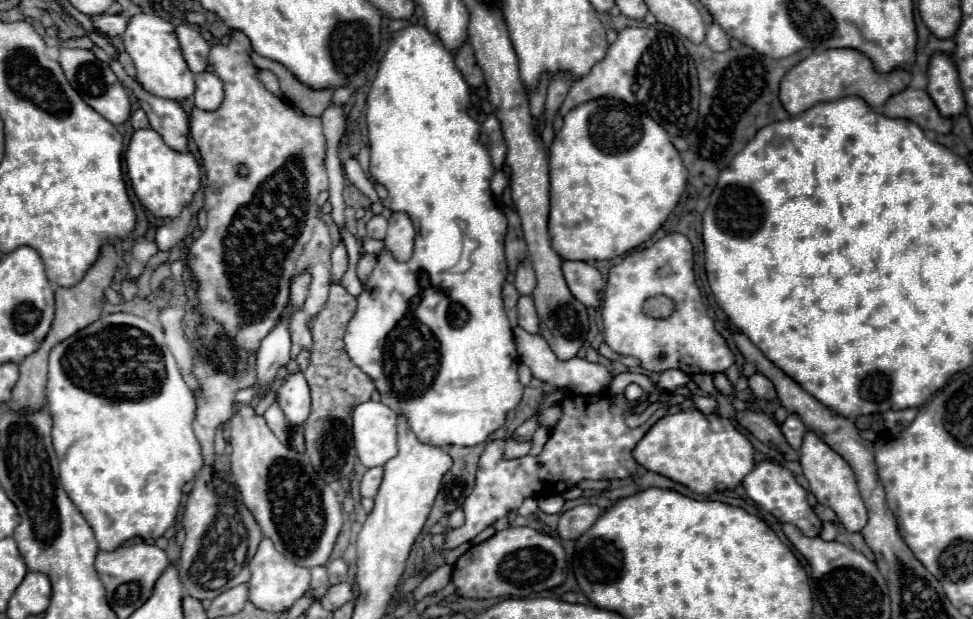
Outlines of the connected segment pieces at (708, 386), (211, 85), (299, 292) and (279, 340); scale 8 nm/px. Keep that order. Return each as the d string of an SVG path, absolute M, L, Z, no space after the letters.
M696 374L696 376L692 376L692 380L698 384L698 388L702 392L706 392L706 394L714 394L716 392L716 388L712 384L712 374Z
M200 72L194 76L196 90L192 96L192 102L200 110L216 110L224 100L224 90L220 84L220 78L212 72Z
M308 272L292 280L292 286L290 286L290 306L300 308L300 304L304 304L306 294L308 294L308 284L310 284Z
M288 320L278 322L278 326L262 340L260 352L258 352L258 380L260 384L260 398L264 396L266 388L272 384L272 380L278 374L280 366L286 366L290 360L290 332L288 332Z

